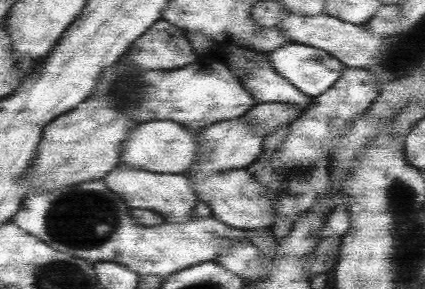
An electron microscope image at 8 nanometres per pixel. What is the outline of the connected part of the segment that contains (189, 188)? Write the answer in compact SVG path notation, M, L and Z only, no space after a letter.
M124 167L124 169L114 169L110 175L104 177L106 185L116 191L116 193L128 193L130 207L144 207L144 209L154 209L160 215L164 215L168 221L180 221L186 223L192 219L192 209L196 207L198 199L194 193L194 183L188 179L188 175L174 175L174 173L152 173L152 171L142 171L134 167Z

